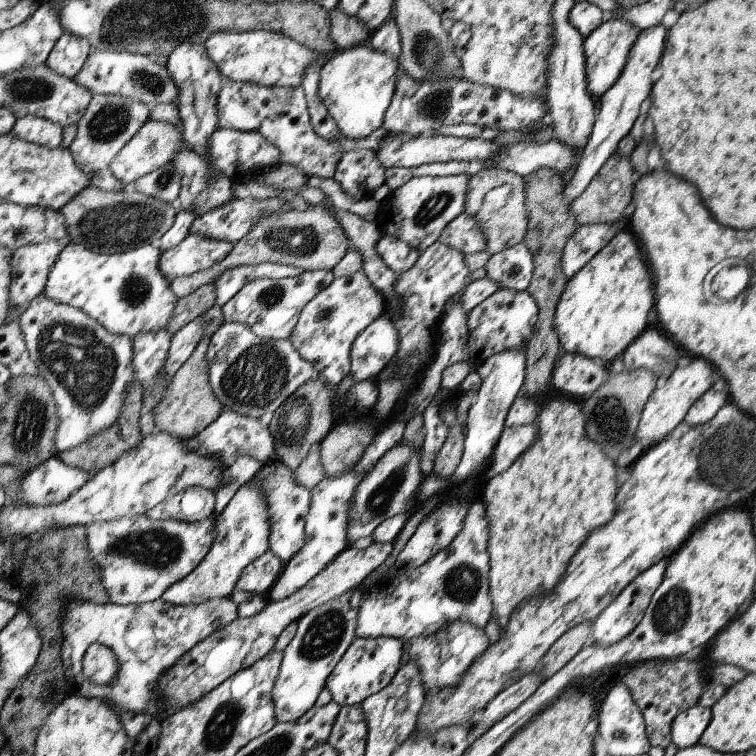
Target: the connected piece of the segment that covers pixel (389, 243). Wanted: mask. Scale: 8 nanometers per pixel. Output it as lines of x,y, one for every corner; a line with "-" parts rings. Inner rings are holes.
382,234
378,239
376,250
384,264
397,275
412,268
419,259
418,249
413,249
404,241
390,235

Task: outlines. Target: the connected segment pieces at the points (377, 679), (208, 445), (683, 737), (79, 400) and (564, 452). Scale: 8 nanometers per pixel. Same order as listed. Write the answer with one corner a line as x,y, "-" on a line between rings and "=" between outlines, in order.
356,637
327,678
325,687
331,692
331,700
341,706
361,704
369,696
380,692
399,669
403,644
404,640
396,637
=
223,411
222,414
209,424
200,434
197,434
199,448
210,457
218,456
228,466
232,465
238,456
249,454
260,462
276,460
272,433
263,428
259,419
244,416
234,411
=
699,704
681,712
671,724
671,742
678,750
694,746
699,742
702,733
708,728
711,709
=
40,293
19,318
29,357
44,375
57,402
59,427
55,454
77,447
103,431
119,417
124,393
136,378
132,366
133,342
129,336
108,332
83,310
59,303
=
562,397
550,399
535,418
536,442
505,471
486,480
479,488
478,496
482,499
489,520
489,595
493,602
491,616
496,616
498,630
505,629
512,611
521,600
549,593
588,534
616,514
617,468
602,445
587,435
586,423
587,416
576,400

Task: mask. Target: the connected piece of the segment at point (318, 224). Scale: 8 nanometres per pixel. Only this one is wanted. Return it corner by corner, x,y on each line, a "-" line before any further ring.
314,205
305,211
282,209
266,213
256,221
250,232
247,232
230,251
230,254
203,271
182,277
171,282
171,291
182,298
192,294
198,287
214,282
225,270
240,265
259,265
260,263
278,263
300,267
304,271
326,269
331,271
347,253
348,237
335,216
323,205

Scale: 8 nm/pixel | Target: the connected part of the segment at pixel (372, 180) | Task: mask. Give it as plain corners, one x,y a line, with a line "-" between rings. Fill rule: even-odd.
354,149
342,153
333,178
341,185
341,190
348,196
351,196
354,200
362,200
372,197
379,185
385,183
385,168
379,163
374,150

